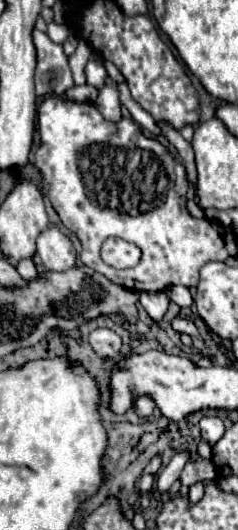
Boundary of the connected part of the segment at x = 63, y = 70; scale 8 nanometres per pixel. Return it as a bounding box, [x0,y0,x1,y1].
[33,29,73,95]

